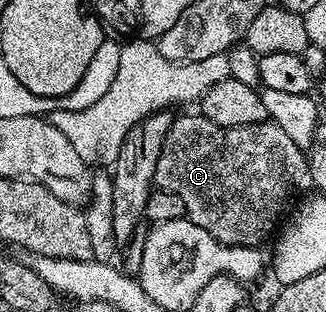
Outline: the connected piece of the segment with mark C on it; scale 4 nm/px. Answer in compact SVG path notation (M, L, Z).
M199 113L173 118L172 128L164 142L162 157L156 170L161 191L174 193L182 201L184 214L194 225L206 229L227 247L259 248L260 242L277 230L280 214L295 187L309 182L308 159L305 148L294 145L286 129L271 121L247 123L237 127L219 127Z

